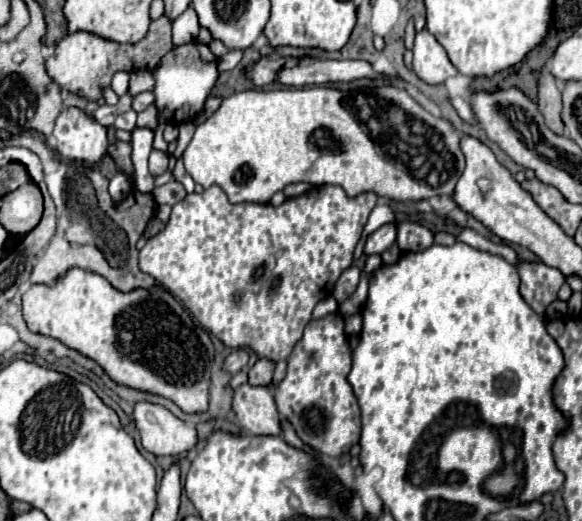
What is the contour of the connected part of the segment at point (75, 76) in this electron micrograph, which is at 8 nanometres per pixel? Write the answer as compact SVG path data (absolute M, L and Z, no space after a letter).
M160 16L158 20L152 20L146 38L142 38L138 44L118 44L114 40L106 40L102 36L82 30L68 34L56 44L54 56L46 60L46 70L60 88L66 88L88 100L96 100L100 98L100 88L110 86L114 72L128 68L148 68L148 70L154 68L154 64L174 46L170 28L172 28L170 18Z

